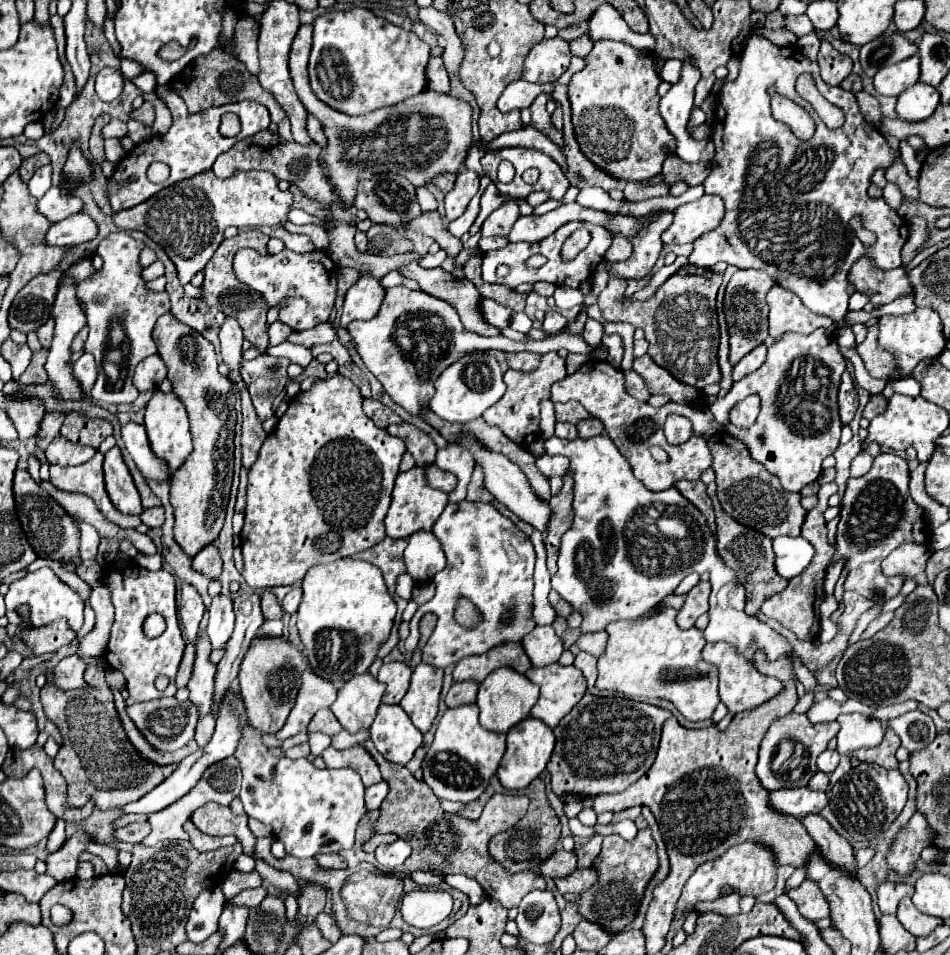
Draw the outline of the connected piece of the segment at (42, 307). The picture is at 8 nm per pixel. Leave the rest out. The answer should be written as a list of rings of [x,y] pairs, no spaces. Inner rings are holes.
[[[62,271],[38,275],[18,291],[8,313],[10,329],[30,333],[48,321],[54,293],[58,291],[58,277],[62,277]]]

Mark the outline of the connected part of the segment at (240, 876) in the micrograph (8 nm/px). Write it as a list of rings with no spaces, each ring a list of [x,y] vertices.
[[[230,871],[228,877],[224,879],[224,883],[220,885],[222,893],[226,899],[232,899],[234,895],[238,895],[244,889],[252,889],[252,887],[260,887],[262,885],[262,877],[252,871],[252,873],[240,873],[240,871]]]

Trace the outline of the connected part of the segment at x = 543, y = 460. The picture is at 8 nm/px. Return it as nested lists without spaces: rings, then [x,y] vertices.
[[[542,455],[542,457],[538,457],[536,465],[550,479],[550,477],[566,475],[570,461],[566,457],[562,457],[562,455],[554,455],[554,457],[552,455]]]

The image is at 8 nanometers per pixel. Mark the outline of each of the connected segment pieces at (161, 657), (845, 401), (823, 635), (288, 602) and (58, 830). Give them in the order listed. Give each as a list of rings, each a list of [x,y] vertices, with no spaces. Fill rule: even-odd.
[[[110,565],[110,569],[104,571],[104,583],[112,593],[114,607],[116,607],[116,621],[114,621],[112,637],[106,649],[106,661],[112,669],[122,671],[122,675],[126,677],[126,689],[130,693],[130,697],[126,699],[126,705],[132,705],[138,701],[174,697],[176,695],[174,677],[186,647],[186,641],[182,637],[178,619],[176,619],[174,575],[164,569],[148,571],[138,565],[116,569],[114,565]],[[150,613],[160,613],[166,619],[166,631],[156,639],[148,639],[142,631],[142,623]],[[158,675],[166,675],[170,679],[168,689],[158,691],[154,687],[154,681]]]
[[[844,371],[842,381],[840,381],[840,389],[838,389],[838,409],[840,409],[840,421],[844,425],[854,419],[856,407],[858,407],[858,393],[854,389],[850,373]]]
[[[821,619],[820,620],[820,633],[818,635],[818,639],[822,641],[822,643],[826,643],[826,641],[832,641],[836,635],[840,633],[840,627],[836,625],[830,619]]]
[[[292,589],[284,599],[282,599],[282,611],[292,615],[298,611],[298,605],[300,605],[300,599],[302,599],[302,591],[300,589]]]
[[[57,817],[56,825],[54,825],[54,829],[52,829],[52,833],[48,835],[48,853],[52,853],[52,851],[56,851],[64,841],[66,841],[66,835],[64,835],[64,821]]]

